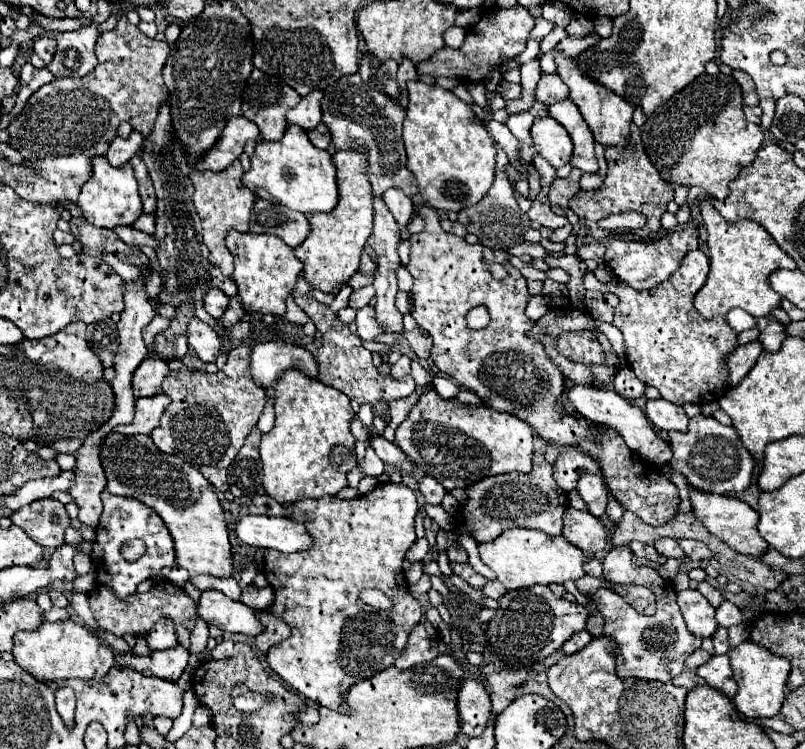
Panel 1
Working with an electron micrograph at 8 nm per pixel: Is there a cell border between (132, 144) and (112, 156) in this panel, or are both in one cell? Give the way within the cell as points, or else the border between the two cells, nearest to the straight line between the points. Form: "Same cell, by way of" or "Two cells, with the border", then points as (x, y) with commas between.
Same cell, by way of (121, 155)

